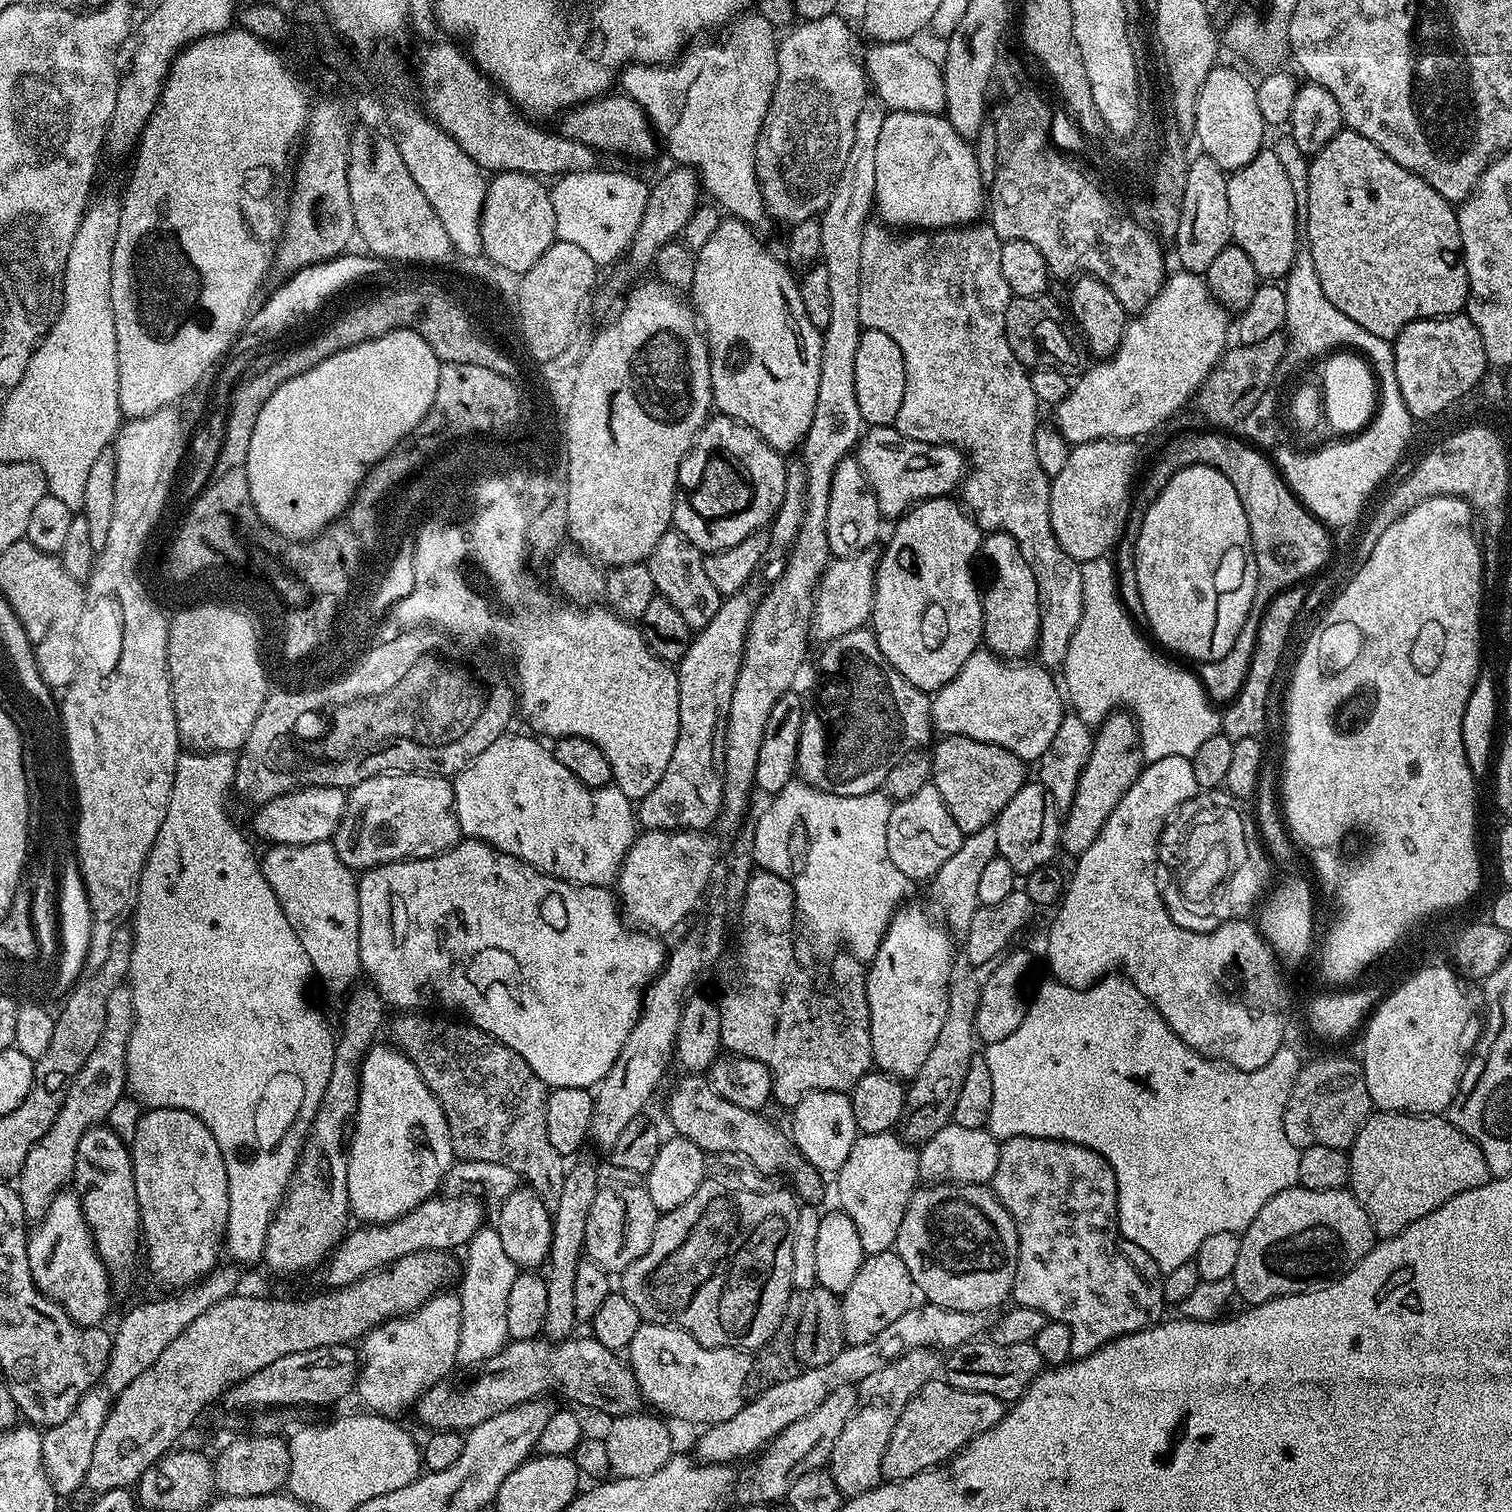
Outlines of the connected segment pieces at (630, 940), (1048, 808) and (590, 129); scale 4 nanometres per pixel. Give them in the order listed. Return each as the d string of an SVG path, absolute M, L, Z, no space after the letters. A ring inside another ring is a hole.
M464 838L437 856L427 856L421 860L395 860L392 864L367 869L359 877L356 889L360 911L360 966L363 975L372 979L369 980L371 987L384 997L385 1005L392 1007L393 1004L400 1008L396 1010L420 1010L425 1007L423 1004L428 1000L428 992L433 992L446 1007L460 1007L469 1016L465 1017L472 1027L481 1028L498 1042L510 1046L510 1050L518 1053L526 1066L530 1066L530 1070L534 1070L536 1077L547 1084L549 1089L595 1089L610 1066L614 1066L618 1054L622 1054L622 1046L626 1046L626 1038L630 1038L636 1019L640 1017L640 1001L644 999L644 990L664 967L666 959L666 947L660 941L663 939L647 930L633 930L629 927L617 897L607 887L582 886L572 884L569 880L560 880L556 876L548 876L510 854L483 844L481 840Z
M1025 782L1018 794L1006 802L1000 815L994 821L998 834L996 850L999 856L1006 858L1017 874L1026 874L1030 870L1038 870L1038 866L1053 863L1060 848L1060 829L1062 816L1056 807L1054 798L1050 798L1050 790L1046 790L1039 782Z
M605 94L597 96L594 100L586 100L582 104L576 104L567 109L559 117L558 131L561 136L577 140L583 144L596 148L603 152L621 152L624 156L652 156L658 148L658 137L652 127L651 120L638 106L636 100L626 95Z

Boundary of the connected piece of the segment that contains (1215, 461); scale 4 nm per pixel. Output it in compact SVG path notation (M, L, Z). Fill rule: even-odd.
M1224 430L1208 431L1212 432L1180 432L1170 437L1160 457L1153 462L1144 480L1144 488L1137 487L1131 497L1128 521L1124 523L1120 543L1114 549L1116 581L1120 583L1120 598L1129 613L1142 613L1142 598L1136 585L1136 534L1142 530L1142 518L1146 518L1149 503L1158 498L1166 482L1170 482L1170 478L1186 466L1201 464L1226 474L1234 490L1238 490L1238 498L1242 498L1242 510L1246 510L1248 528L1256 528L1256 539L1252 541L1256 569L1264 572L1264 576L1258 576L1256 583L1260 587L1260 600L1254 600L1253 604L1266 607L1280 590L1304 584L1309 577L1317 575L1333 555L1334 547L1328 529L1290 491L1279 468L1261 449L1239 435L1228 436L1232 434Z

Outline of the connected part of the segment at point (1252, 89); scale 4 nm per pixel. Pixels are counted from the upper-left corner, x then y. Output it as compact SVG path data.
M1212 68L1210 74L1206 74L1206 82L1202 82L1202 90L1198 94L1194 133L1200 143L1199 151L1214 158L1225 173L1231 174L1249 164L1265 147L1264 131L1266 125L1258 110L1256 84L1248 81L1236 68Z

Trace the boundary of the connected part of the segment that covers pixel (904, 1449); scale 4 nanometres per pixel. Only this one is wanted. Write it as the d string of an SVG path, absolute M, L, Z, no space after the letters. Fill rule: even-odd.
M943 1378L926 1382L926 1386L922 1386L922 1390L918 1390L918 1394L910 1398L910 1402L906 1402L906 1410L902 1410L902 1416L898 1418L898 1424L890 1434L890 1442L886 1442L886 1454L882 1454L883 1479L888 1482L905 1480L919 1472L926 1472L929 1468L941 1467L945 1462L951 1461L975 1436L980 1436L995 1426L1003 1418L1005 1411L1005 1401L994 1394L958 1390Z

